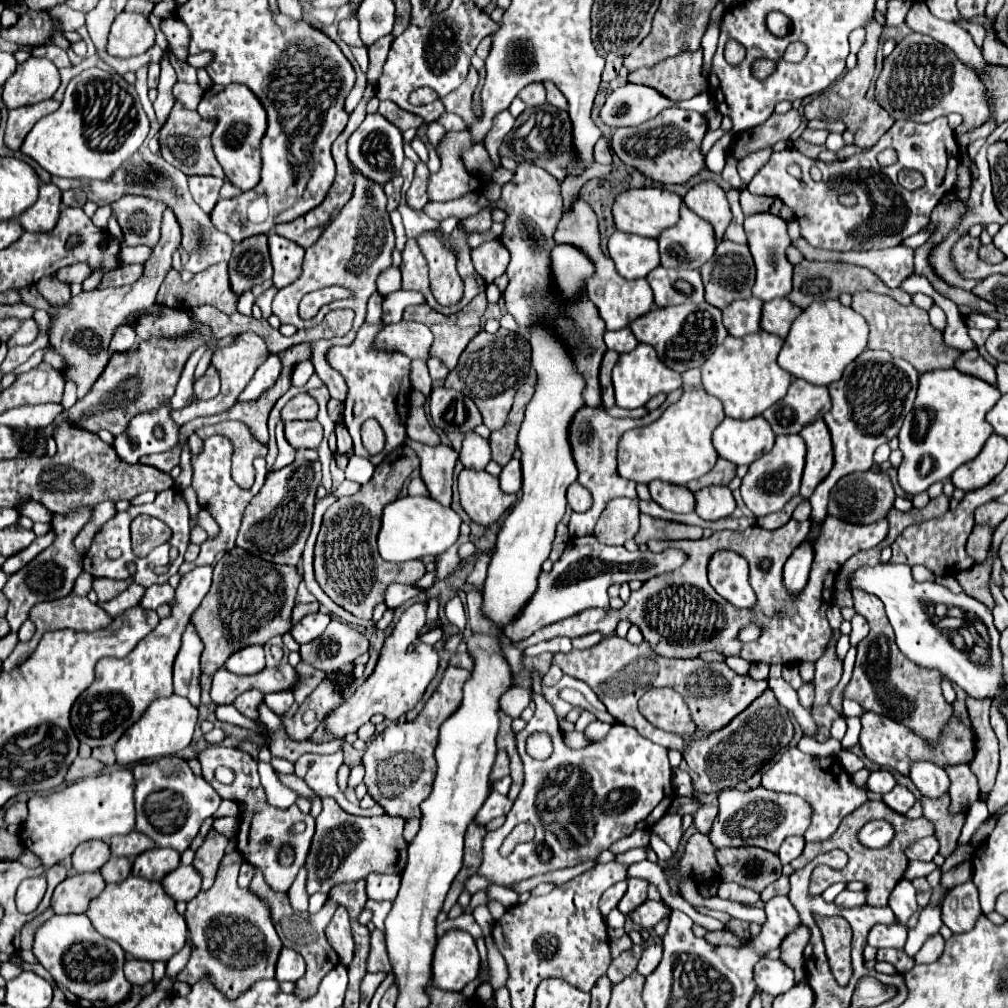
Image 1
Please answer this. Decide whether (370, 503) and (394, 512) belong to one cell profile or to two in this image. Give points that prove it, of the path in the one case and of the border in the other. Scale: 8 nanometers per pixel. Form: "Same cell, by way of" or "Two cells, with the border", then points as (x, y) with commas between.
Two cells, with the border (398, 497), (395, 501), (389, 503), (383, 511), (381, 528), (377, 537), (378, 551), (385, 561), (391, 563), (402, 563), (415, 559), (422, 560)

